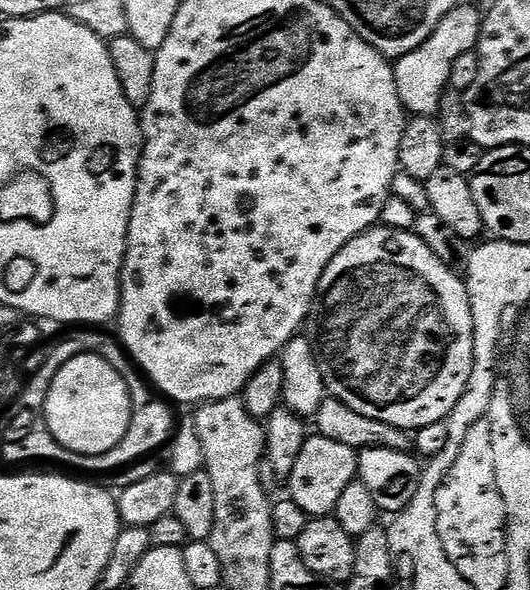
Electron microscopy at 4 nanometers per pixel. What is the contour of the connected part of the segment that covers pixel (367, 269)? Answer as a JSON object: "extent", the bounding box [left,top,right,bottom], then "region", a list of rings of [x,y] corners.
{"extent":[309,225,475,433],"region":[[[382,225],[371,226],[367,231],[353,237],[329,261],[324,275],[317,285],[315,301],[311,305],[309,316],[309,335],[315,344],[317,365],[321,365],[321,377],[325,377],[328,392],[334,398],[345,401],[349,409],[357,409],[357,413],[365,413],[373,421],[385,421],[385,425],[400,427],[405,432],[414,433],[425,425],[442,423],[450,416],[451,411],[461,401],[465,389],[469,385],[469,377],[473,373],[475,360],[475,330],[473,329],[473,313],[467,292],[467,284],[456,272],[450,271],[441,261],[437,261],[429,245],[417,237],[414,230],[402,231]]]}

